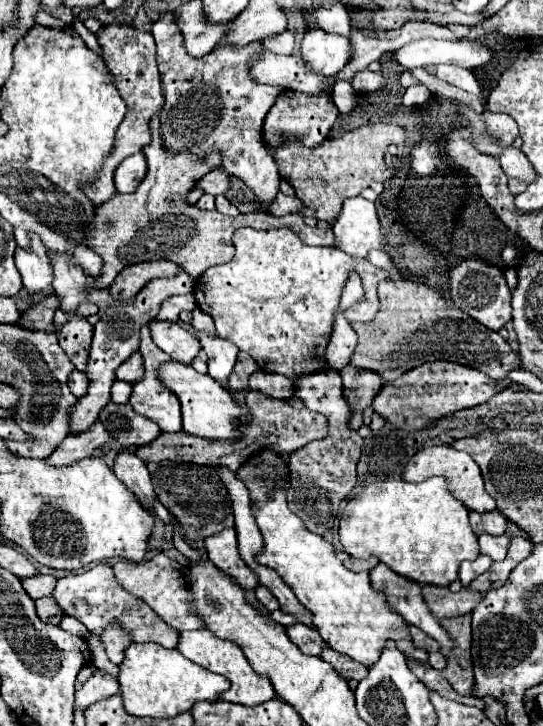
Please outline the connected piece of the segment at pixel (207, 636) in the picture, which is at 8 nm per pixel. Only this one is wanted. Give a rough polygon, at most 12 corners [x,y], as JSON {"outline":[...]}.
{"outline":[[208,629],[180,633],[178,651],[230,679],[220,699],[246,707],[276,695],[240,647]]}

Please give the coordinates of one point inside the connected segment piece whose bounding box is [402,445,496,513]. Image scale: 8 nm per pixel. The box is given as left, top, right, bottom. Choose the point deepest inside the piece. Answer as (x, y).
(464, 480)

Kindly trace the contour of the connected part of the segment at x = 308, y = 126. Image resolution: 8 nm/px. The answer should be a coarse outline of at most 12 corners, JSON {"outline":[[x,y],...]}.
{"outline":[[328,85],[318,95],[282,91],[264,119],[280,135],[320,145],[338,119]]}

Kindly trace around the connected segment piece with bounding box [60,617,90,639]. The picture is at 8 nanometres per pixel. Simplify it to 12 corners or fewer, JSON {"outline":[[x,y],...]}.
{"outline":[[64,617],[60,627],[88,639],[88,629],[74,617]]}

